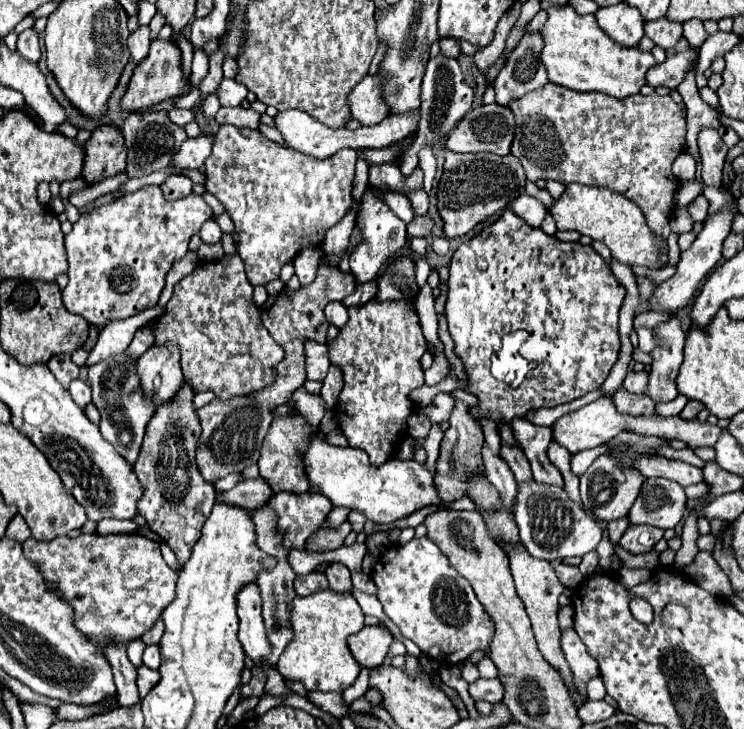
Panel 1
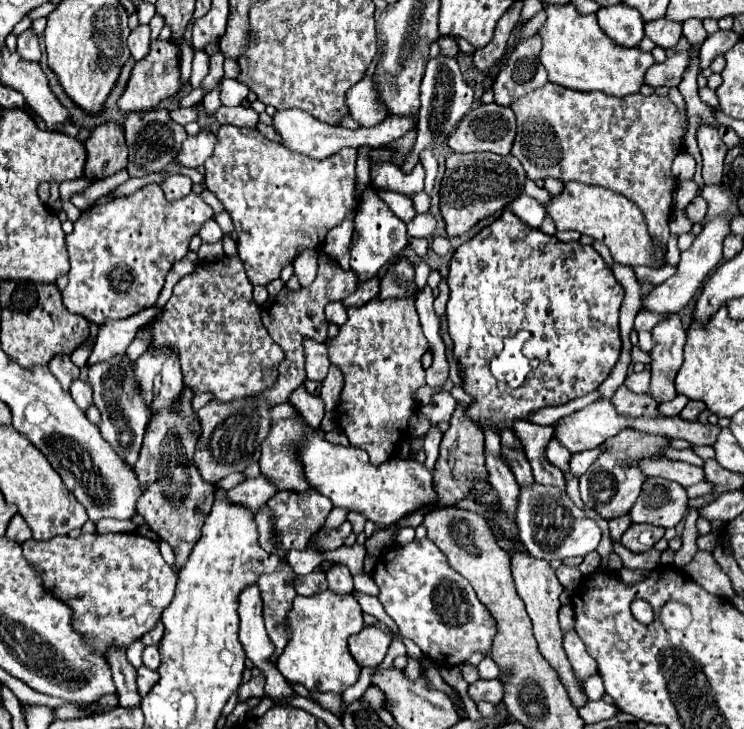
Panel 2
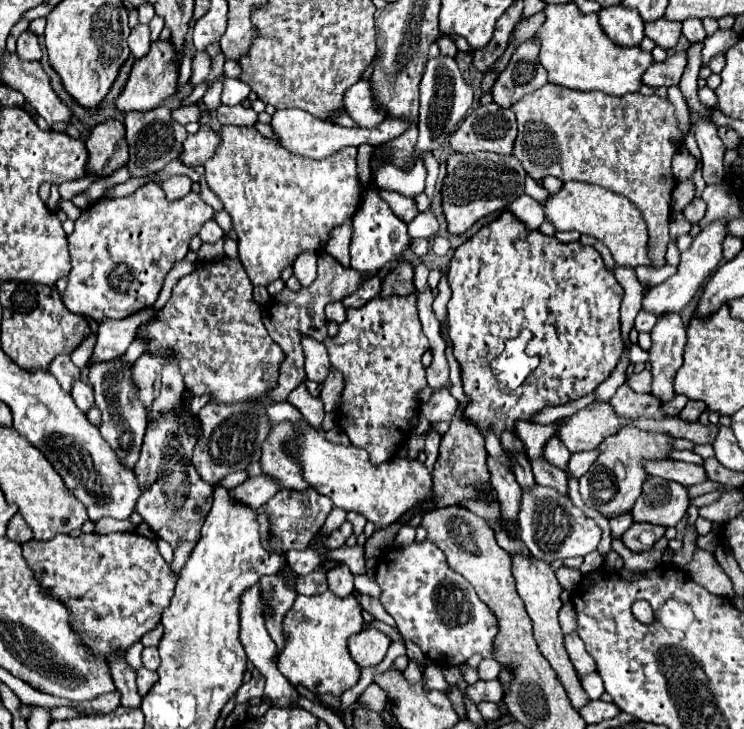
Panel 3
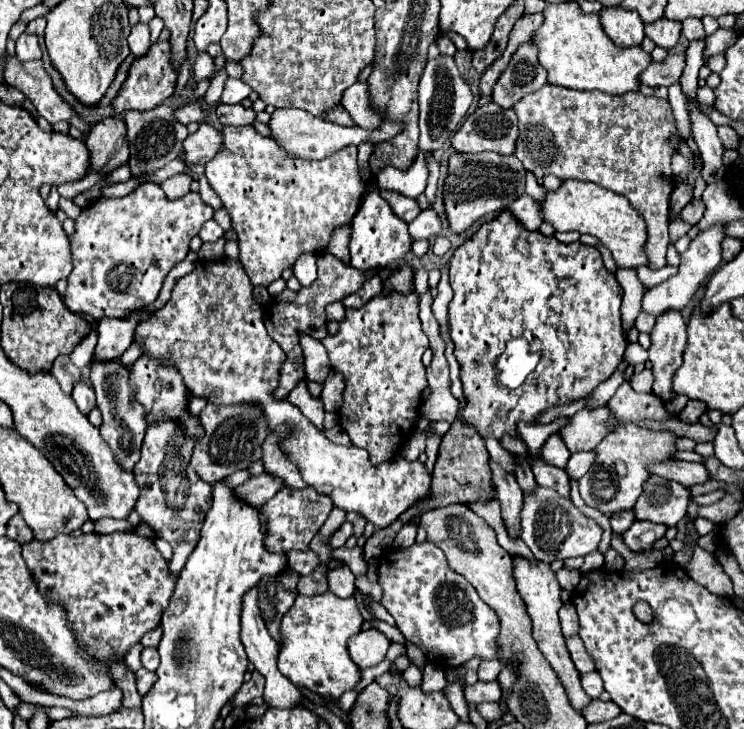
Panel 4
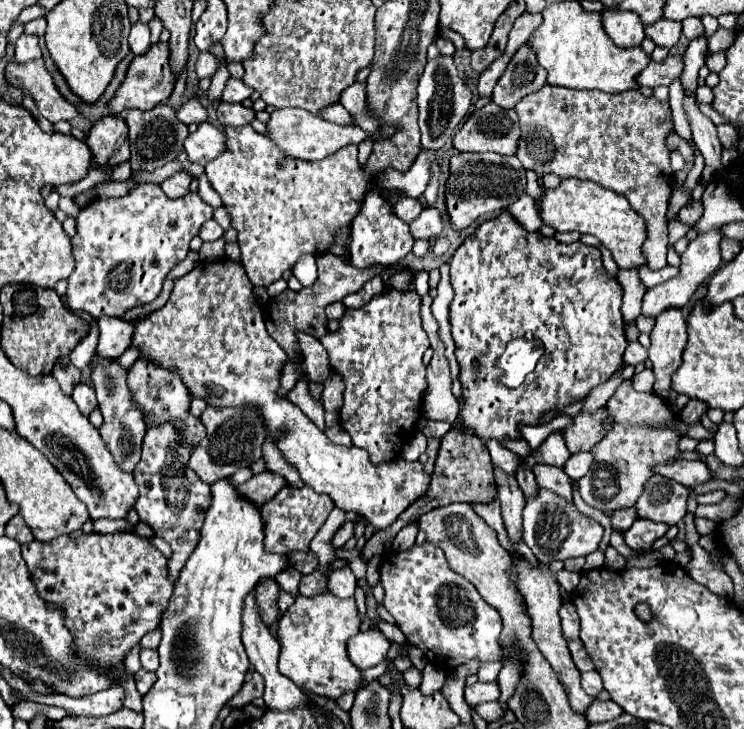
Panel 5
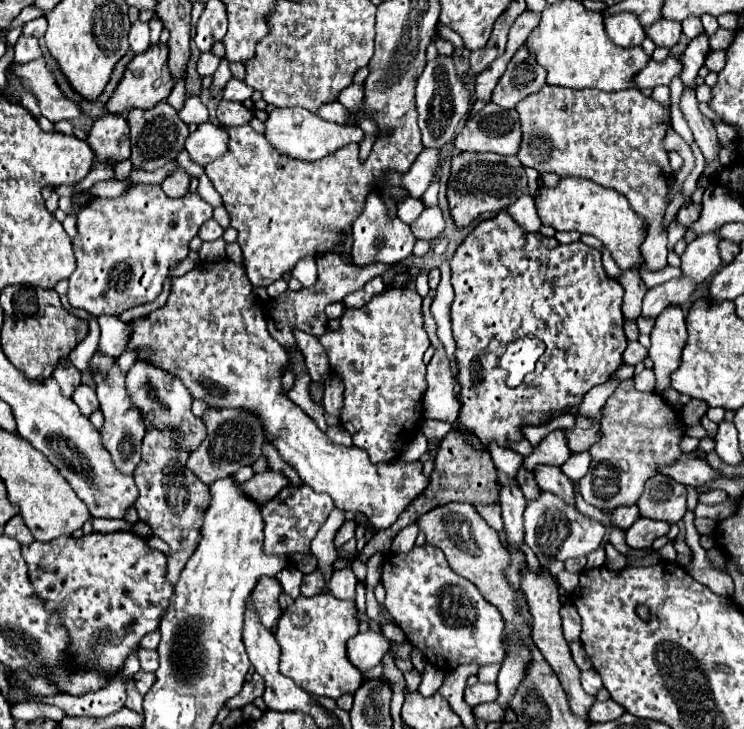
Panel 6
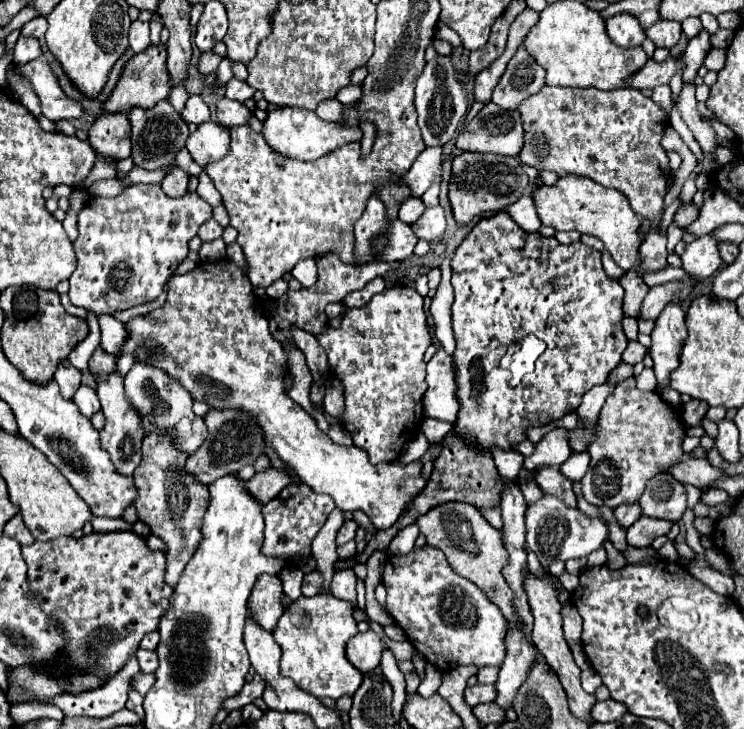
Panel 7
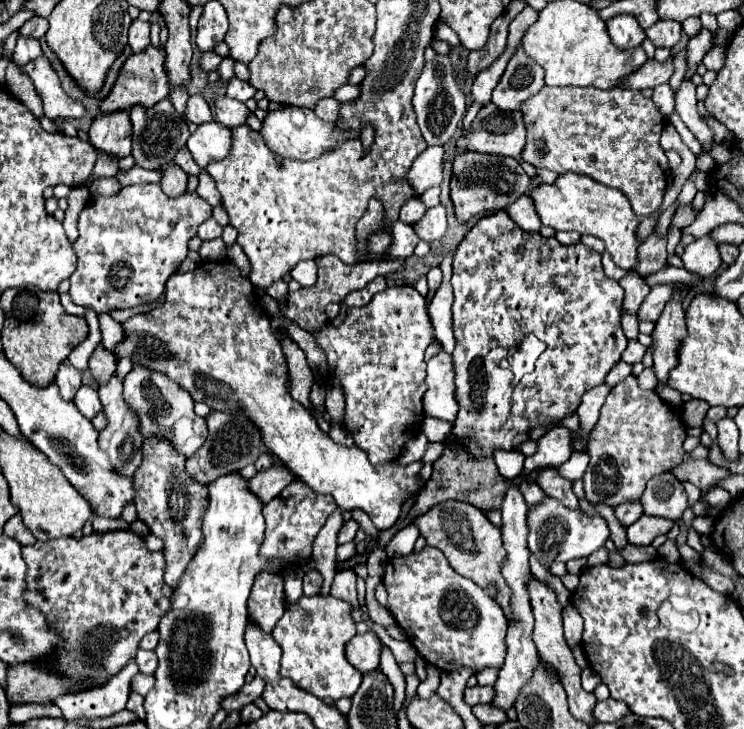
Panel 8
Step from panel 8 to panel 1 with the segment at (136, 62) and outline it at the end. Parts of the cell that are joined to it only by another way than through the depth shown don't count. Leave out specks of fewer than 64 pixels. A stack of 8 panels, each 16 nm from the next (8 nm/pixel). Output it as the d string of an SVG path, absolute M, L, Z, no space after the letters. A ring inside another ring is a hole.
M152 40L150 44L150 54L144 62L140 62L134 70L134 76L130 80L130 86L120 100L122 110L146 110L150 106L156 106L162 100L170 100L176 96L184 96L190 90L190 80L184 80L182 74L182 54L176 42L172 40Z

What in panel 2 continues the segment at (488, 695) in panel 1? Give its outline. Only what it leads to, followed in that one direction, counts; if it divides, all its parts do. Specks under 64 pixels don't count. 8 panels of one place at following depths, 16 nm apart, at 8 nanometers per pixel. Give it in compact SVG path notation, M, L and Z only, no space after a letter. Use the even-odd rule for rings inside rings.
M498 678L494 680L476 680L474 684L470 684L468 688L468 694L474 702L480 702L480 700L486 700L486 702L492 702L492 704L498 704L502 702L502 696L504 696L504 686Z

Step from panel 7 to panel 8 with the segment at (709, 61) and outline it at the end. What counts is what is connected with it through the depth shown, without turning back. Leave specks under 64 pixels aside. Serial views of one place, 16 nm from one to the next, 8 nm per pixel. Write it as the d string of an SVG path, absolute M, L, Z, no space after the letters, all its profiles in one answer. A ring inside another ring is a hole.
M714 46L708 50L708 54L704 56L704 66L708 70L720 70L724 66L724 60L726 60L726 48L722 46Z

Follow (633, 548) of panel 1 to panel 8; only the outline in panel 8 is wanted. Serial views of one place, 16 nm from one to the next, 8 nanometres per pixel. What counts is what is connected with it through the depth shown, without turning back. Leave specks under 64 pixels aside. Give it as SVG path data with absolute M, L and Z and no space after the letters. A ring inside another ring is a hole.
M642 516L638 518L632 526L628 526L628 544L634 546L648 546L652 544L652 540L660 534L668 534L668 530L672 528L670 520L656 520L652 516Z

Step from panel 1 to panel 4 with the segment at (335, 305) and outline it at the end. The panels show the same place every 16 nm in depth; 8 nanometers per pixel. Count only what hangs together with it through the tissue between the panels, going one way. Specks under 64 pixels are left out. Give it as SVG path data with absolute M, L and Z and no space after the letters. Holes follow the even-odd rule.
M334 302L334 304L328 304L328 308L326 308L326 318L328 318L328 320L342 322L342 320L344 320L344 312L346 312L344 304L342 304L342 302Z

